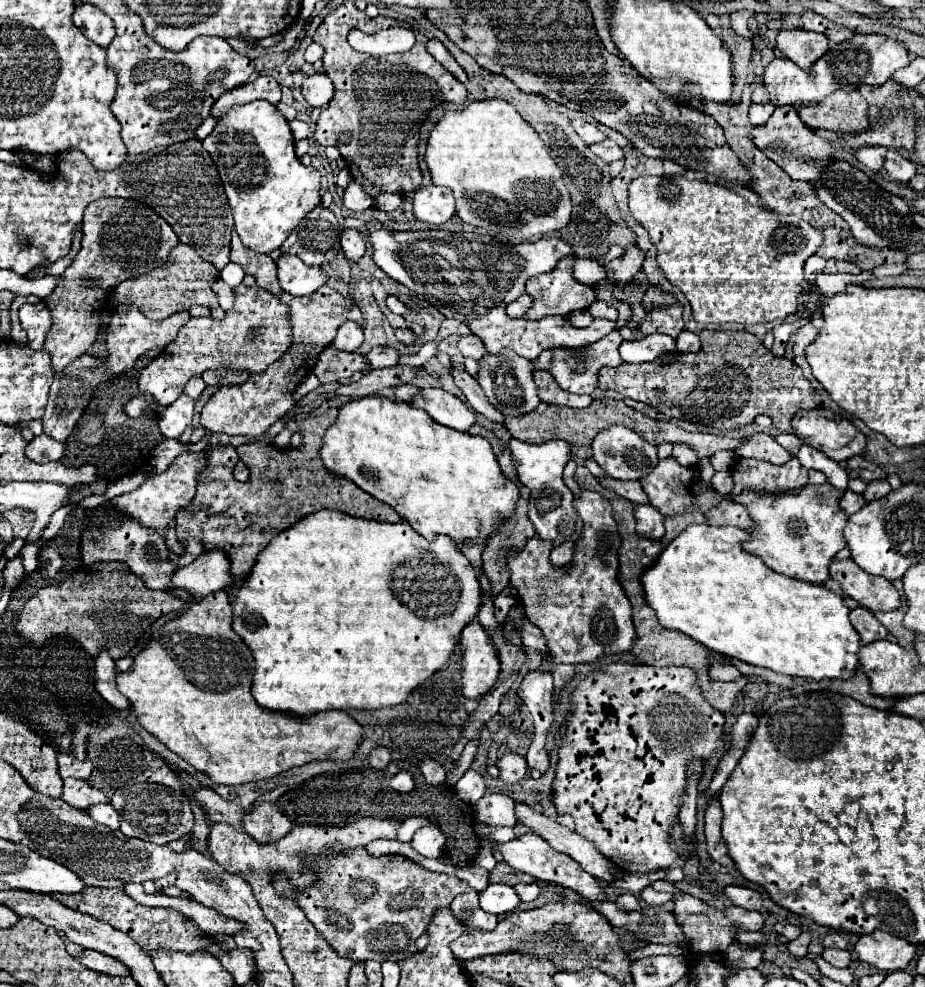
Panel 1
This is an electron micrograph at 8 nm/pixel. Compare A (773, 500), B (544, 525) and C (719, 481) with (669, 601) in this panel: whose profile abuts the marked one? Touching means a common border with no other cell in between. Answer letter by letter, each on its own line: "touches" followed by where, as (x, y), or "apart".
A: touches (772, 568)
B: apart
C: apart

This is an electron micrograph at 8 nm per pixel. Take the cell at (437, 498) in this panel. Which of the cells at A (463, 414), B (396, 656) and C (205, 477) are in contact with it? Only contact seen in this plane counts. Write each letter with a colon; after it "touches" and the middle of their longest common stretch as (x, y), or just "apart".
A: touches (435, 420)
B: touches (426, 538)
C: touches (350, 478)

